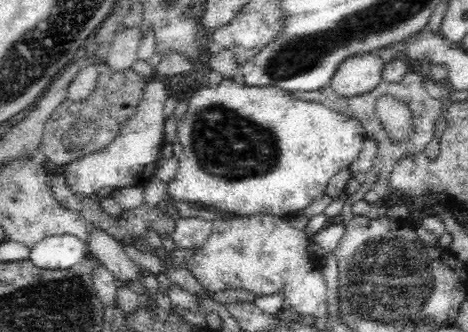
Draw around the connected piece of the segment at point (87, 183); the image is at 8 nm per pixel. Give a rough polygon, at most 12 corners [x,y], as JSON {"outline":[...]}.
{"outline":[[159,79],[103,149],[65,165],[79,197],[141,189],[163,159]]}

